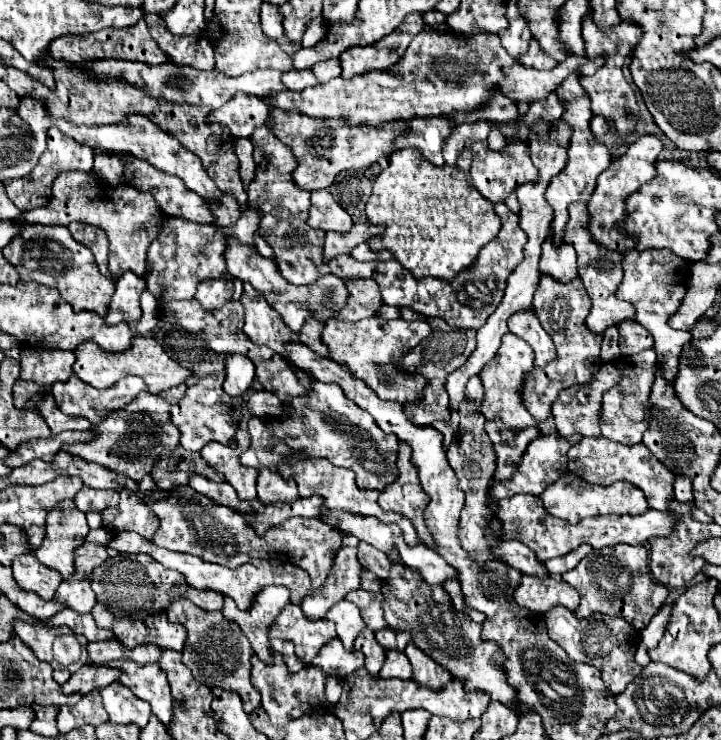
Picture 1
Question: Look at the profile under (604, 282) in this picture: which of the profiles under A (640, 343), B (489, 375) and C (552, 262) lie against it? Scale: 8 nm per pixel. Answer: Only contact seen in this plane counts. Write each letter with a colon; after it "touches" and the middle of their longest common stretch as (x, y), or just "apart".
A: touches (624, 319)
B: apart
C: touches (576, 255)

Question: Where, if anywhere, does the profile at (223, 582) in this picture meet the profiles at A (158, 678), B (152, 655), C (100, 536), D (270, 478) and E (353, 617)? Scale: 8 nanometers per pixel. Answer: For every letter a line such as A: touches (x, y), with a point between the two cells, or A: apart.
A: apart
B: apart
C: touches (110, 538)
D: apart
E: apart

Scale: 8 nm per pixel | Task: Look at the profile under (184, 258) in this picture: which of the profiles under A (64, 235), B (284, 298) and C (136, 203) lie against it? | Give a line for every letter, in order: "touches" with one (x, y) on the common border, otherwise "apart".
A: apart
B: touches (226, 249)
C: touches (150, 244)

